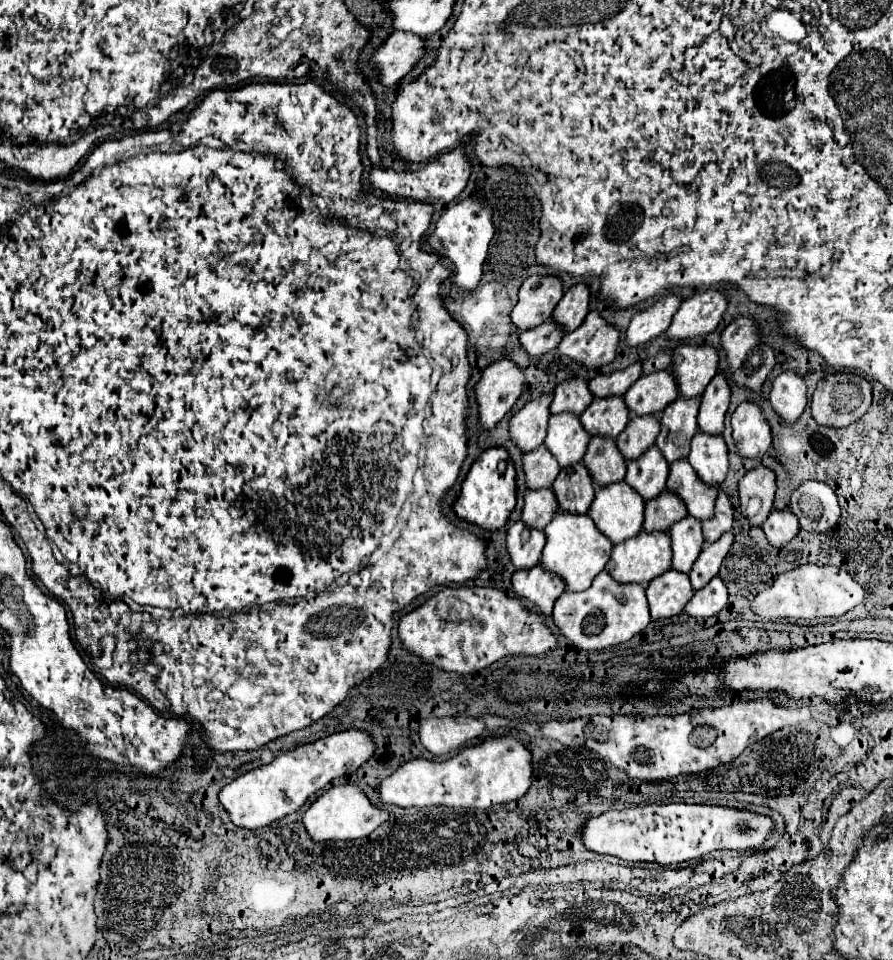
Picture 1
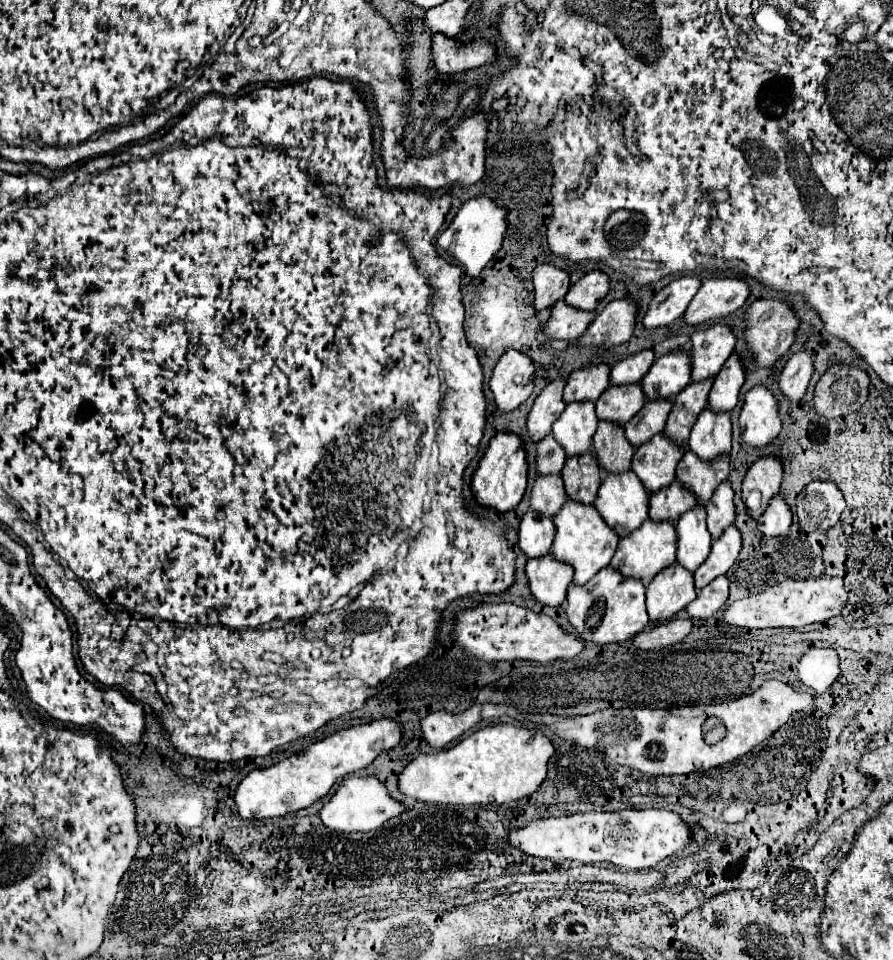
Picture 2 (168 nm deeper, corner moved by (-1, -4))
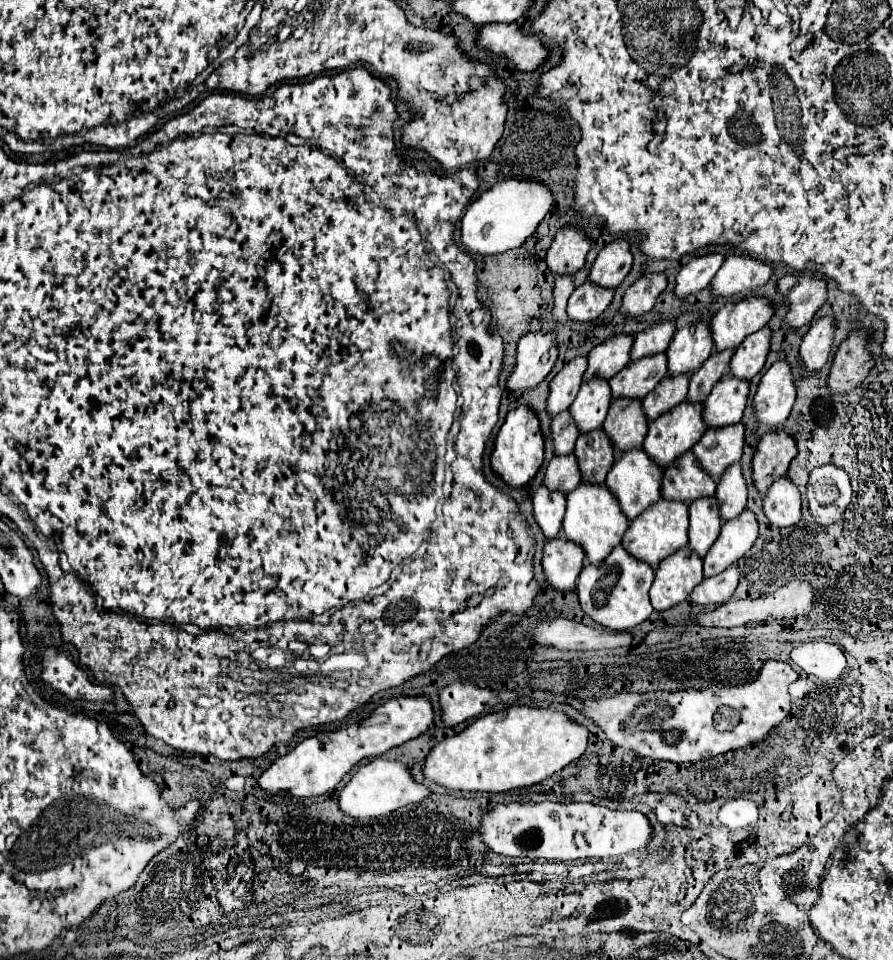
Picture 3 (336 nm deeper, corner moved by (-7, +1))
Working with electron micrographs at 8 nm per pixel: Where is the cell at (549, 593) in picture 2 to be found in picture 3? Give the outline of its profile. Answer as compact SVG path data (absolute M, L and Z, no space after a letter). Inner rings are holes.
M561 538L549 540L543 548L543 572L547 582L561 592L573 590L583 568L583 558L581 546L573 546Z

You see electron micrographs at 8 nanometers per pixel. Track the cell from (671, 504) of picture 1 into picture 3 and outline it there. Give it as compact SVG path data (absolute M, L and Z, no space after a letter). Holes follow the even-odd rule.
M693 452L681 456L669 470L663 472L661 498L691 504L697 498L711 498L715 482L699 468Z

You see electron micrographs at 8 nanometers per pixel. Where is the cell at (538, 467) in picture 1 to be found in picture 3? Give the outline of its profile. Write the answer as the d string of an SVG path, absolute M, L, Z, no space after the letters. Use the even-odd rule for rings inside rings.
M563 412L551 420L551 436L553 436L557 456L565 456L565 454L573 452L579 430L569 412Z

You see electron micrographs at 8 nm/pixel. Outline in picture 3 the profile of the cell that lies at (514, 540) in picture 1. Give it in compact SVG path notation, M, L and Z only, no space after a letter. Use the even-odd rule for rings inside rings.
M541 486L533 496L533 516L545 540L553 540L559 536L563 514L565 514L565 496L545 490L545 486Z

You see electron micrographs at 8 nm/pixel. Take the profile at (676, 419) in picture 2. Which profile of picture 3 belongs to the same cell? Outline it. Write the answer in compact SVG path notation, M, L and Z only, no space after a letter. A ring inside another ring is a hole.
M723 350L721 354L713 352L705 364L693 372L691 380L689 380L689 396L687 396L687 402L691 404L699 404L703 402L709 392L713 390L715 382L729 370L729 360L733 356L733 350Z

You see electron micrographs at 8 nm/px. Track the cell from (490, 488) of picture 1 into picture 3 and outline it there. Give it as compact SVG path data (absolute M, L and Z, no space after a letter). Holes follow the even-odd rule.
M519 406L507 414L495 438L495 448L491 454L491 468L505 484L513 488L523 488L537 474L541 462L543 462L543 434L539 428L539 420L531 408Z

